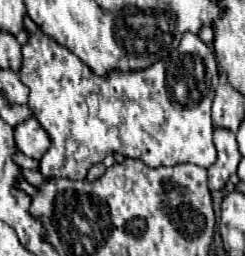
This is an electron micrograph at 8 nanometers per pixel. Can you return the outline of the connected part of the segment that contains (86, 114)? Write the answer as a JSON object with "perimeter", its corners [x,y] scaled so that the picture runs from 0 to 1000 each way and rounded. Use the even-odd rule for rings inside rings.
{"perimeter":[[[151,117],[94,180],[94,250],[69,289],[127,352],[135,453],[208,531],[208,578],[167,617],[184,688],[339,703],[380,641],[461,594],[567,617],[616,656],[739,633],[853,656],[886,625],[861,398],[894,273],[869,195],[804,133],[755,133],[722,195],[592,273],[478,273],[412,305],[282,188]]]}

